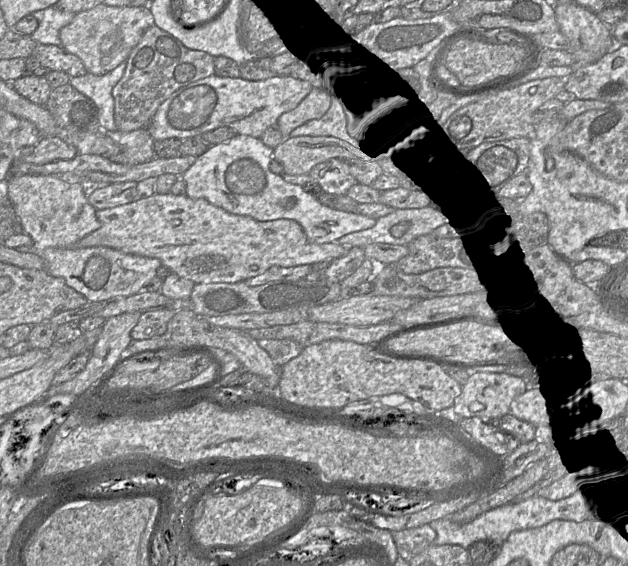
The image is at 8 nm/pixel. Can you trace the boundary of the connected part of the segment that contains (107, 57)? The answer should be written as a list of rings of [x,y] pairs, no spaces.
[[[101,3],[75,14],[71,23],[60,30],[59,36],[61,47],[80,58],[87,73],[101,76],[126,61],[143,33],[152,25],[154,17],[148,5],[109,6]]]

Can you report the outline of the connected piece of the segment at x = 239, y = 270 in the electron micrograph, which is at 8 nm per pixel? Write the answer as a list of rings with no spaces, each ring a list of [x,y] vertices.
[[[171,192],[153,193],[128,204],[99,209],[100,226],[84,236],[75,247],[104,246],[128,254],[157,258],[171,273],[198,283],[234,283],[264,273],[273,266],[293,267],[336,259],[348,249],[338,242],[317,244],[308,239],[293,219],[258,221],[236,215],[203,198]]]

